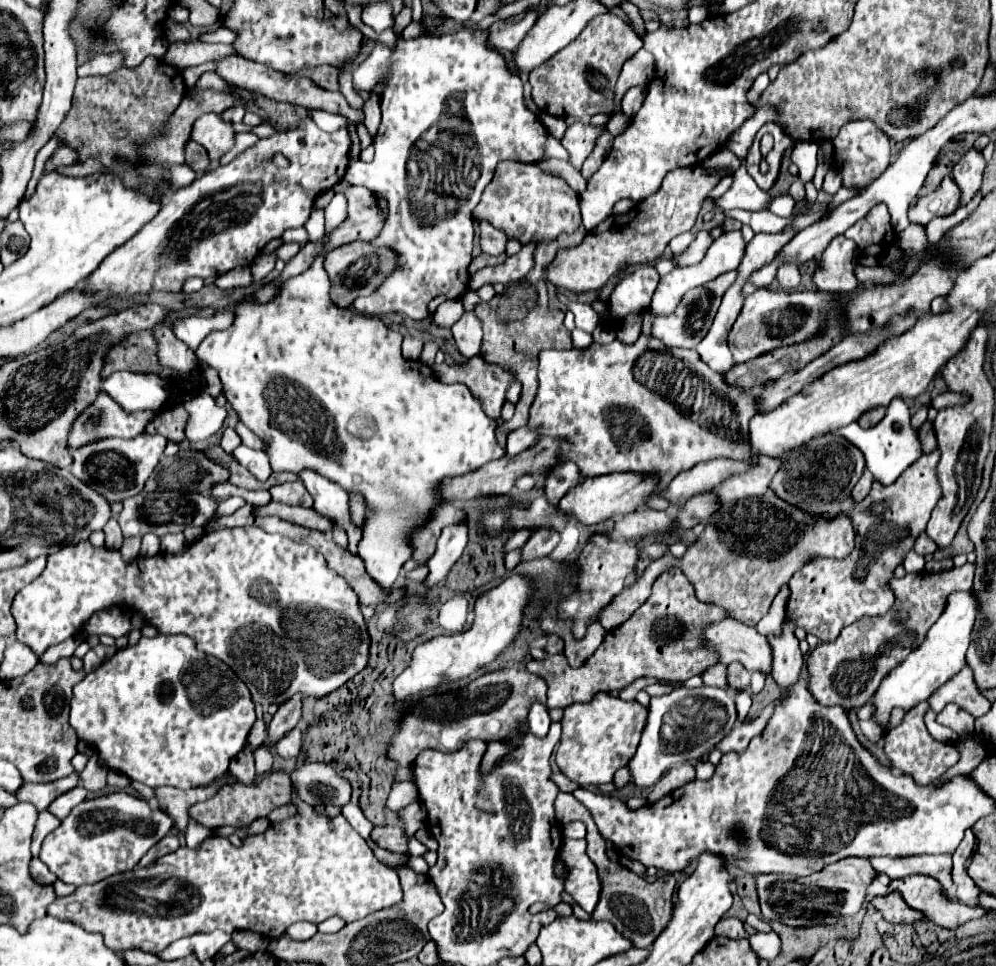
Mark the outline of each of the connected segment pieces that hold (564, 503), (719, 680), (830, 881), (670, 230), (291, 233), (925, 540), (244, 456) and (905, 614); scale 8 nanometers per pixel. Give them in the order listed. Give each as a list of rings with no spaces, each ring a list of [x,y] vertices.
[[[636,471],[588,477],[578,487],[568,491],[568,495],[564,495],[564,499],[560,499],[560,507],[566,509],[566,513],[570,513],[580,523],[592,525],[592,523],[604,521],[612,515],[626,515],[626,513],[640,509],[644,505],[642,503],[644,497],[650,491],[654,491],[658,481],[660,481],[658,473],[636,473]]]
[[[716,664],[702,673],[701,677],[706,686],[725,689],[727,687],[727,665]]]
[[[846,857],[834,865],[808,877],[792,877],[766,873],[756,877],[762,915],[770,921],[782,921],[788,927],[838,925],[842,917],[856,915],[866,901],[868,885],[878,877],[878,871],[862,857]]]
[[[700,165],[678,167],[666,173],[660,189],[624,215],[610,215],[594,227],[580,245],[560,249],[548,265],[550,283],[570,293],[588,293],[604,287],[624,267],[632,269],[642,263],[652,263],[662,257],[666,245],[680,233],[690,231],[710,191],[720,177],[706,175]]]
[[[304,227],[288,229],[288,231],[282,235],[282,241],[284,241],[284,243],[298,243],[298,245],[306,245],[308,240],[308,231],[306,231]]]
[[[922,533],[922,537],[918,537],[916,545],[914,545],[914,551],[918,555],[928,555],[928,553],[934,553],[938,549],[938,545],[934,545],[934,541],[930,541],[930,537],[926,537],[926,533]]]
[[[240,445],[234,449],[232,453],[236,457],[236,461],[240,465],[244,465],[252,475],[256,475],[258,481],[264,481],[268,479],[268,475],[272,473],[272,467],[270,467],[270,461],[266,457],[264,451],[258,451],[258,449],[250,449],[246,445]]]
[[[966,563],[964,567],[954,567],[938,575],[926,571],[918,575],[906,575],[904,579],[894,579],[892,589],[896,603],[890,613],[878,619],[864,617],[840,631],[836,641],[818,645],[808,655],[808,673],[810,673],[810,691],[822,705],[840,705],[846,711],[856,709],[870,701],[878,689],[882,677],[904,661],[922,641],[926,631],[936,623],[946,607],[946,599],[954,591],[970,589],[974,583],[976,565]]]

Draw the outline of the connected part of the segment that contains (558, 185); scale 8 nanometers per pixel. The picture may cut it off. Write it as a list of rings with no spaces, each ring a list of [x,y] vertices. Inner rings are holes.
[[[520,161],[498,163],[494,179],[486,185],[482,199],[474,209],[474,219],[488,221],[494,227],[506,229],[508,237],[516,237],[524,245],[530,239],[536,239],[540,243],[544,239],[558,237],[562,231],[572,233],[582,221],[578,193],[572,191],[564,179],[546,175],[536,165]]]

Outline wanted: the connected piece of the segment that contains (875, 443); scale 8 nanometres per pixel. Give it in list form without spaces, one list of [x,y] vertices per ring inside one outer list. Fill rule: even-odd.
[[[894,399],[886,409],[886,417],[872,429],[862,429],[858,423],[854,423],[854,425],[846,425],[834,433],[846,437],[852,445],[862,449],[862,453],[866,457],[866,467],[870,469],[870,473],[876,479],[880,479],[886,485],[894,483],[908,465],[918,461],[918,457],[922,457],[918,429],[912,427],[912,413],[902,399]]]

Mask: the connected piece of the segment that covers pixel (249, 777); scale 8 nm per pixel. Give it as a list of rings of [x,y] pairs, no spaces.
[[[246,745],[232,761],[230,761],[230,769],[228,769],[238,781],[246,783],[246,785],[256,785],[258,777],[256,777],[256,769],[254,769],[254,757],[252,757],[252,747]]]

